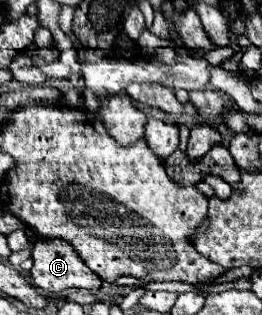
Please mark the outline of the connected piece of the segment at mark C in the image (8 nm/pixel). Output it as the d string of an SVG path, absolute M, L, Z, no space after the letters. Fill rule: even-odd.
M44 239L44 241L34 243L32 261L34 261L34 267L30 269L30 281L42 293L60 293L60 291L66 291L66 289L82 289L82 291L96 293L102 285L100 277L90 273L90 269L86 269L86 265L74 253L74 249L70 249L70 245L66 245L64 241Z

